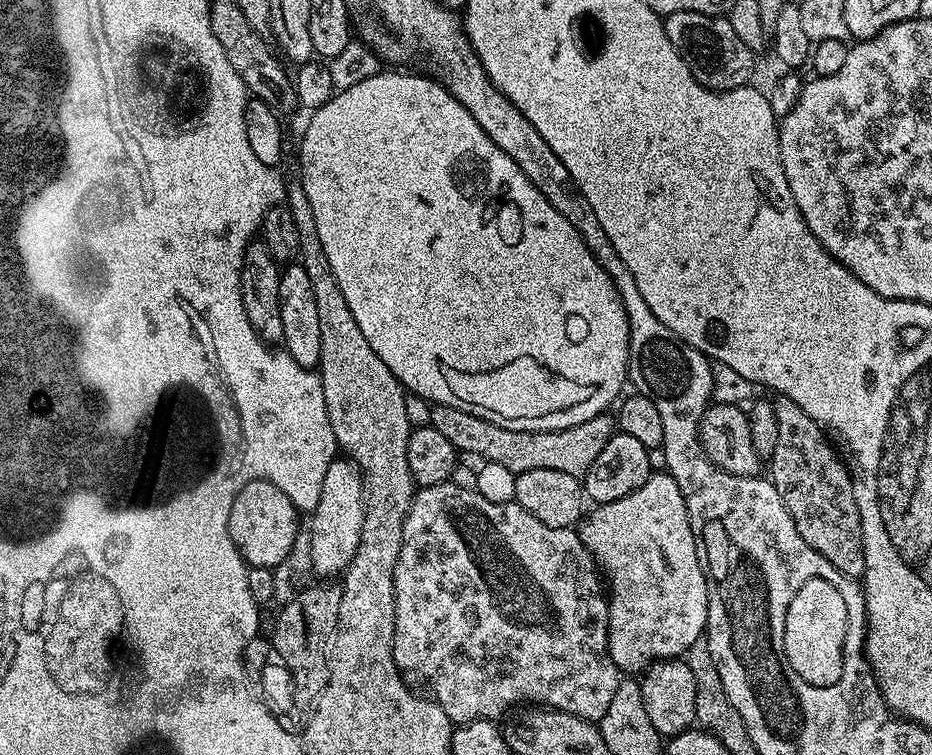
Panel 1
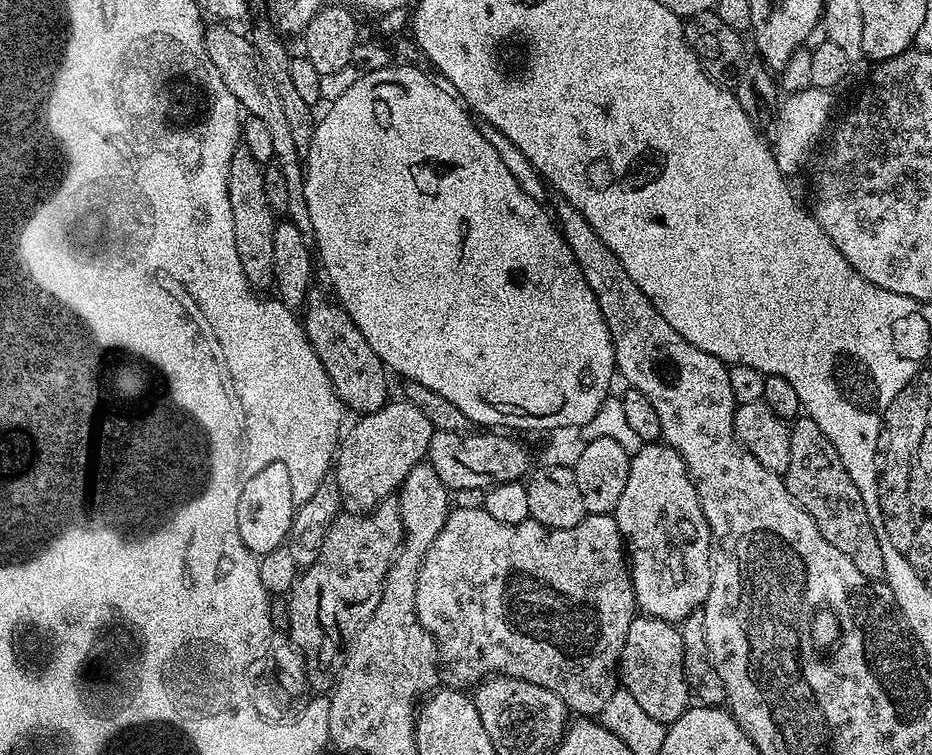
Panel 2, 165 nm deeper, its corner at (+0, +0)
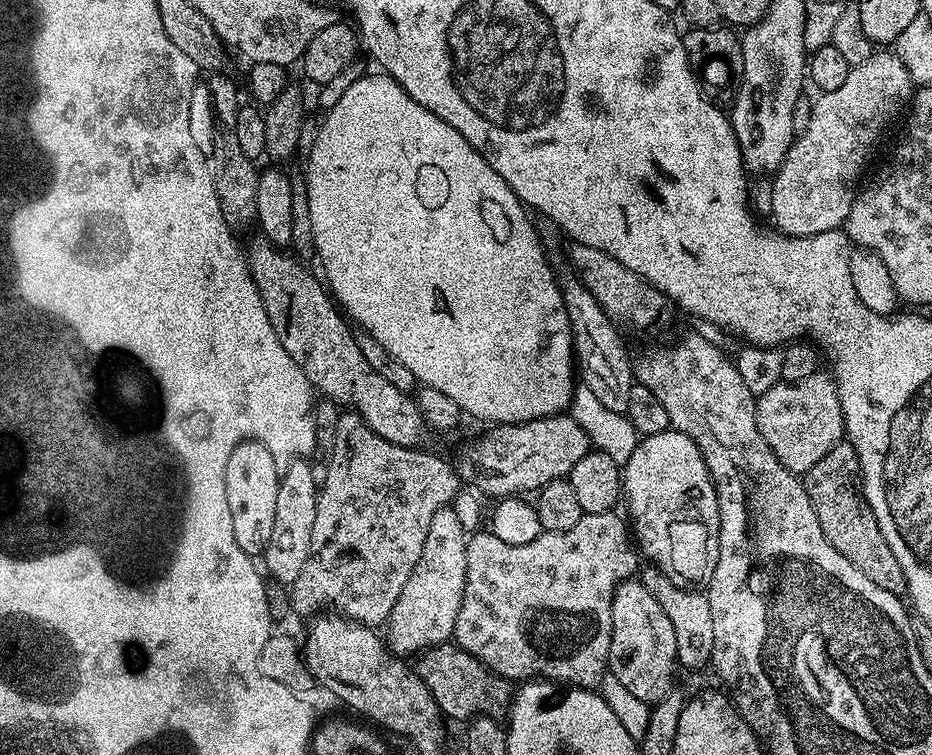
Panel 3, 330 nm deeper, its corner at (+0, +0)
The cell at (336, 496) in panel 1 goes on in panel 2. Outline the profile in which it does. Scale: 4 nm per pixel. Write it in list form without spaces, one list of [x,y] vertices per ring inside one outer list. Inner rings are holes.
[[[403,398],[389,399],[376,412],[357,420],[360,421],[340,437],[334,457],[334,479],[343,507],[349,513],[363,514],[389,499],[412,467],[427,457],[434,430],[422,410]]]

